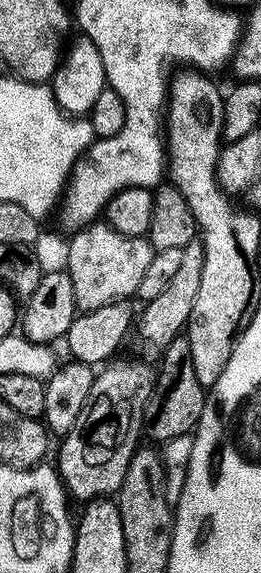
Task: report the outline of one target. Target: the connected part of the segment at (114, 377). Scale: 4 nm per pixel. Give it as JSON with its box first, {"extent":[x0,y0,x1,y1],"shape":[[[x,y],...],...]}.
{"extent":[57,360,157,503],"shape":[[[112,360],[96,376],[87,410],[81,415],[79,425],[60,444],[63,446],[57,462],[59,477],[64,490],[82,503],[114,498],[141,448],[139,436],[142,438],[145,433],[145,410],[155,392],[157,373],[139,361],[123,360]]]}

